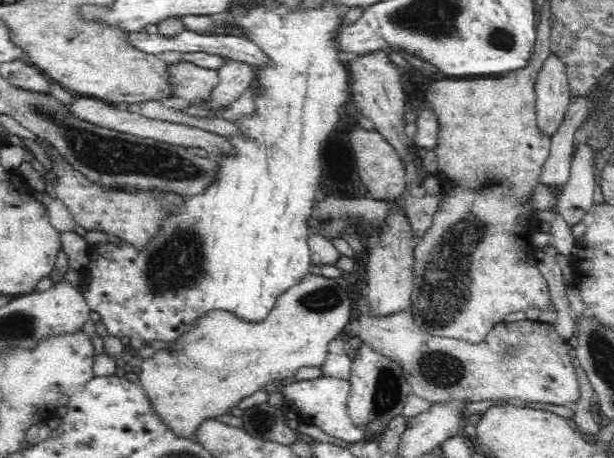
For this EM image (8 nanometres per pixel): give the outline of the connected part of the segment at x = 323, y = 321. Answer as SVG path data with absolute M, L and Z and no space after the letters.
M309 273L299 283L296 283L294 286L289 286L276 299L274 306L268 311L268 314L265 314L264 318L259 321L248 321L246 319L242 319L239 314L236 314L231 310L220 309L207 310L204 314L193 318L189 322L189 325L185 327L183 331L180 331L180 334L177 334L174 340L170 341L170 344L166 344L164 348L155 350L152 357L138 360L138 362L136 362L136 365L138 366L138 374L142 383L141 386L144 388L144 391L148 396L150 396L152 403L156 406L156 409L159 410L160 415L164 417L164 421L172 426L172 429L176 434L186 435L190 438L195 436L198 428L204 420L220 416L221 414L228 414L232 408L238 407L244 399L249 398L252 394L273 386L273 383L278 382L278 380L281 382L283 379L294 376L298 368L302 366L321 367L328 352L327 344L332 342L332 340L341 334L344 329L351 327L351 320L352 308L349 291L335 279Z

